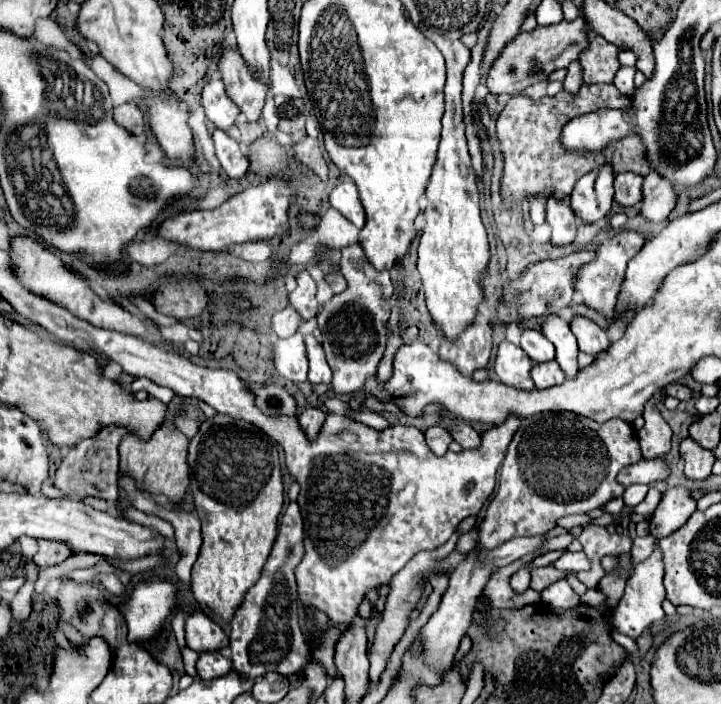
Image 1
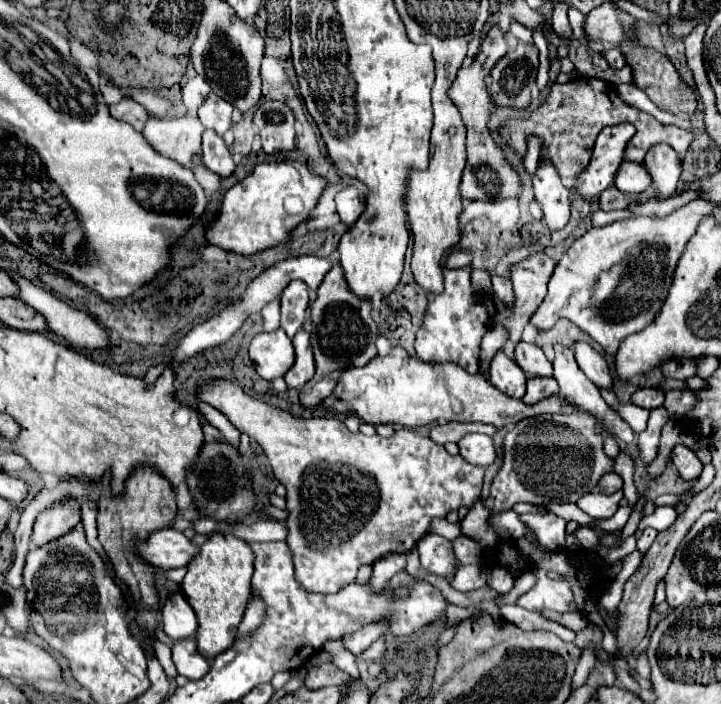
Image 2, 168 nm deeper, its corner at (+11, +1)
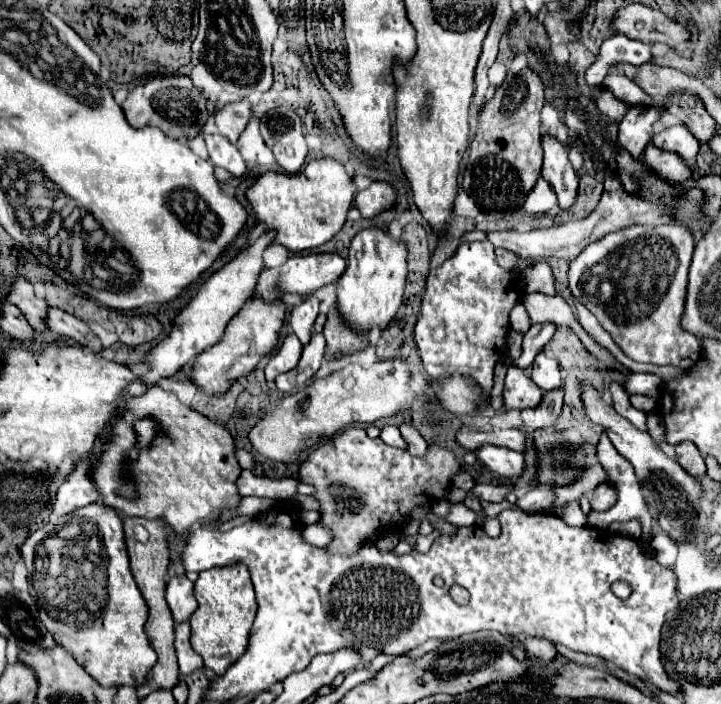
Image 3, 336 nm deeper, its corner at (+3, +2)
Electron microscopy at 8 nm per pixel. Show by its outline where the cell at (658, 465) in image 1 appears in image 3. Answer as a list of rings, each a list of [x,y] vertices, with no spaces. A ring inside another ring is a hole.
[[[603,482],[595,488],[591,496],[591,508],[593,510],[609,510],[617,502],[617,490],[611,482]]]

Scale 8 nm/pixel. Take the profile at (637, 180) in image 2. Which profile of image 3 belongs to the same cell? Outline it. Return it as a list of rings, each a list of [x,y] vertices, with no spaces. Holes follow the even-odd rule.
[[[651,144],[643,152],[643,162],[649,166],[653,176],[659,180],[673,184],[673,182],[691,178],[691,166],[685,160],[681,160],[677,154],[659,150]]]

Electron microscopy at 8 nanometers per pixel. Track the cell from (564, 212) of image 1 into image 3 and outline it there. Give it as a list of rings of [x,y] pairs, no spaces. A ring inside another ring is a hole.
[[[549,134],[543,136],[543,170],[541,176],[553,186],[559,206],[571,208],[577,200],[579,176],[575,174],[569,156],[567,144]]]

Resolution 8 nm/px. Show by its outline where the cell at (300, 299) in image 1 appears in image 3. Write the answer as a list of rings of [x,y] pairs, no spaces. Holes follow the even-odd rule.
[[[315,296],[303,298],[303,302],[291,310],[289,324],[303,344],[307,344],[311,338],[311,326],[315,322],[317,314],[319,314],[319,300]]]

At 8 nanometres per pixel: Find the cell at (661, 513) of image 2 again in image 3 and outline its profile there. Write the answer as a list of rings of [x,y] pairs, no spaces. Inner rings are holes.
[[[659,530],[653,540],[651,540],[651,548],[655,552],[655,560],[661,562],[667,568],[675,566],[675,558],[677,558],[677,544],[669,538],[667,532]]]

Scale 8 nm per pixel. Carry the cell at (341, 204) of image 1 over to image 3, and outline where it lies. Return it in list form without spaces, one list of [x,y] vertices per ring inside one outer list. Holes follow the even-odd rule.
[[[373,182],[369,188],[357,192],[355,208],[361,212],[363,218],[373,218],[391,208],[395,200],[395,188],[385,182]]]

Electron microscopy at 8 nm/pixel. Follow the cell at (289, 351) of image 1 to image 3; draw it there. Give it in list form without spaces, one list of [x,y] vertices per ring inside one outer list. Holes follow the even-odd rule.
[[[287,334],[283,338],[283,342],[279,344],[279,348],[275,350],[275,354],[269,358],[267,366],[265,366],[265,376],[267,380],[275,380],[281,372],[287,372],[291,368],[297,366],[299,358],[301,358],[301,350],[303,350],[303,344],[297,340],[297,336],[293,334]]]

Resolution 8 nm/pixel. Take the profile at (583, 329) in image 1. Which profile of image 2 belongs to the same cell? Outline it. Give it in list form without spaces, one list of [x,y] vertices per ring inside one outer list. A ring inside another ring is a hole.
[[[583,341],[575,343],[575,357],[577,357],[577,363],[579,363],[581,371],[583,371],[599,389],[611,389],[611,387],[613,387],[613,377],[611,377],[611,373],[609,373],[607,361],[605,361],[597,351],[593,351],[587,343],[583,343]]]

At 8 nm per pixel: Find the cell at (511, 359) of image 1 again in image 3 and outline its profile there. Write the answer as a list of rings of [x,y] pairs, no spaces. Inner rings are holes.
[[[515,364],[509,366],[503,390],[507,408],[513,410],[533,408],[541,400],[541,396],[543,396],[541,388],[537,388],[537,384],[533,384],[533,380],[525,372],[521,372],[521,368],[517,368]]]

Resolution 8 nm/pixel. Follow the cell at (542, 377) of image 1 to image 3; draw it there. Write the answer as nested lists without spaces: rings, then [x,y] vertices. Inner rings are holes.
[[[561,388],[551,390],[551,392],[543,392],[543,398],[535,408],[525,408],[521,412],[523,424],[533,430],[553,426],[555,418],[559,416],[561,404],[563,404],[563,390]]]

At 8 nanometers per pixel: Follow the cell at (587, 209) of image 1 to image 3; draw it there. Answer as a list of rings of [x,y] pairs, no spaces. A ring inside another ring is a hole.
[[[633,106],[619,124],[617,148],[629,152],[633,158],[639,158],[653,136],[653,122],[659,118],[661,112],[657,108]]]

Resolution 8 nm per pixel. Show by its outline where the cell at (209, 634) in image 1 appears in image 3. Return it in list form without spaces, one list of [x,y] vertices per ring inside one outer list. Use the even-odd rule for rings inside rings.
[[[175,576],[167,582],[167,604],[173,612],[175,622],[187,622],[191,614],[197,610],[197,600],[193,594],[193,582],[189,582],[185,576]]]

